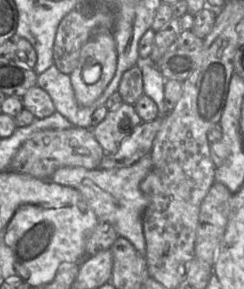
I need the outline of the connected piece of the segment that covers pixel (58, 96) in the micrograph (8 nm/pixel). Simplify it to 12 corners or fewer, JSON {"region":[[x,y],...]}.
{"region":[[55,65],[38,76],[57,112],[73,126],[92,128],[105,89],[90,106],[76,100],[70,76]]}

